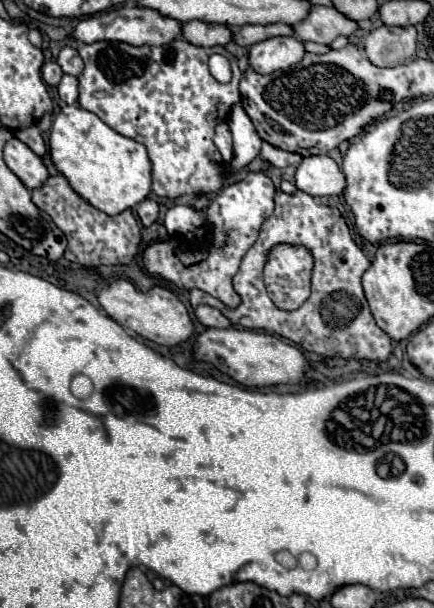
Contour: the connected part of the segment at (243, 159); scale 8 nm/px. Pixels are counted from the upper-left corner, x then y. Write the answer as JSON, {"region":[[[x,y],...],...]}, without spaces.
{"region":[[[236,103],[232,107],[228,127],[234,135],[234,159],[230,161],[228,169],[238,171],[238,169],[246,167],[252,161],[252,157],[256,157],[256,153],[262,147],[262,139],[258,137],[250,117],[246,115],[246,111],[242,109],[240,103]]]}

